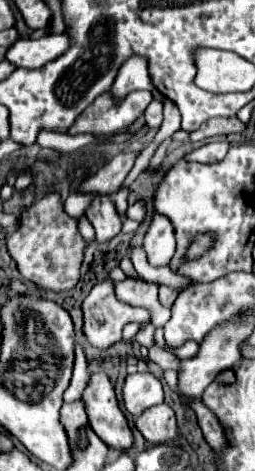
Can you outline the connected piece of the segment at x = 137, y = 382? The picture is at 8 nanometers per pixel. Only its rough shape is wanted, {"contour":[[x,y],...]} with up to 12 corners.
{"contour":[[149,371],[127,375],[123,403],[133,417],[163,403]]}

